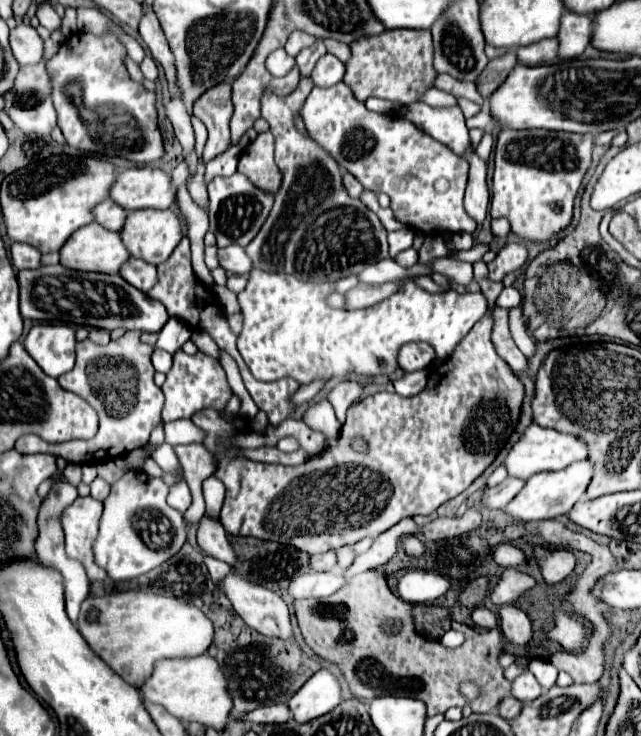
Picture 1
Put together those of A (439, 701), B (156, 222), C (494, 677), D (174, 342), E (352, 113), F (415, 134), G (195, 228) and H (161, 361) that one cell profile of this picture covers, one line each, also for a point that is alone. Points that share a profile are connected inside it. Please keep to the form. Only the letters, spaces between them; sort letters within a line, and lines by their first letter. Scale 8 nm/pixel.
A C
B
D
E F
G
H

